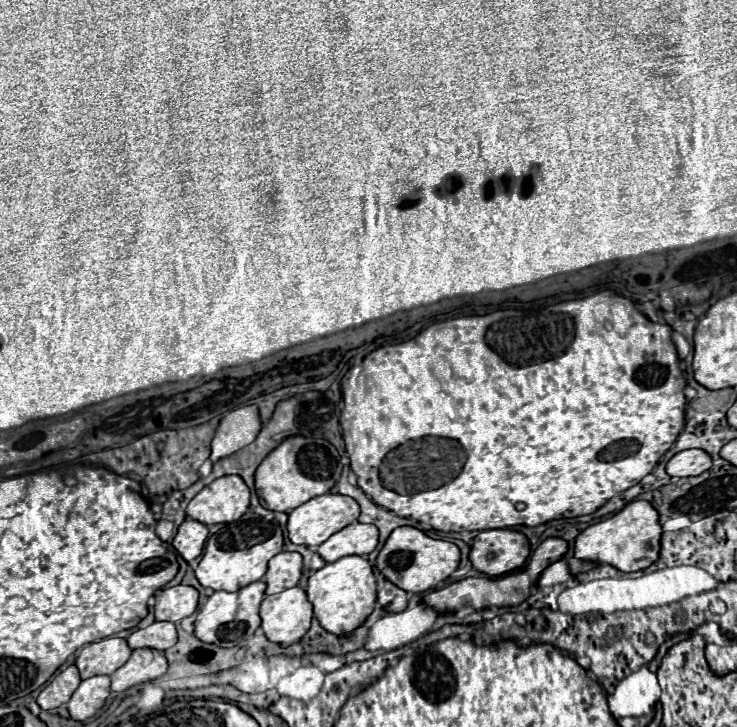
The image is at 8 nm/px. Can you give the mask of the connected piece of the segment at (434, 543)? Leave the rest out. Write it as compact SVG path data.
M412 526L396 528L386 540L376 560L376 568L384 574L384 578L408 594L424 594L436 590L450 578L450 574L458 568L458 564L460 564L460 550L456 544L434 540Z

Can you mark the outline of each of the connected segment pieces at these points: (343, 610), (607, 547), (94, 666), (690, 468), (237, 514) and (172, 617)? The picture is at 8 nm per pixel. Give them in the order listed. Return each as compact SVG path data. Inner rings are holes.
M344 556L324 568L316 570L308 578L306 588L308 600L314 606L314 616L320 626L336 636L350 636L358 626L366 622L370 612L376 606L376 578L372 574L372 566L362 556Z
M632 500L620 512L588 526L574 544L574 556L598 564L616 566L622 572L638 572L650 568L660 558L662 526L658 510L646 500Z
M110 636L110 638L102 638L98 642L86 644L80 652L78 652L78 660L76 666L80 670L82 680L98 676L98 674L114 674L120 666L124 666L130 658L132 650L126 644L124 638L118 636Z
M682 450L672 456L666 464L666 472L672 478L686 478L686 476L700 476L702 472L710 470L712 458L704 450Z
M222 476L202 488L188 504L186 514L202 524L236 522L250 506L250 490L240 476Z
M184 584L162 588L154 594L154 598L156 598L154 606L156 620L166 620L166 622L180 622L186 616L194 614L198 606L198 590Z

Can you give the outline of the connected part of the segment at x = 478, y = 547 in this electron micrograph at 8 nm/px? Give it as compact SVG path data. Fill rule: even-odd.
M484 530L472 542L470 562L486 576L504 576L526 564L530 542L518 530Z

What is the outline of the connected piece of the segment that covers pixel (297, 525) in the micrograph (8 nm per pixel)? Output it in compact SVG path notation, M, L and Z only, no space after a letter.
M324 494L324 496L316 496L308 502L304 502L302 506L298 506L296 510L290 512L288 516L288 538L294 544L302 544L308 548L318 548L322 542L326 542L332 534L340 532L342 528L350 526L352 522L356 522L360 516L360 506L356 504L356 500L342 496L342 494Z

